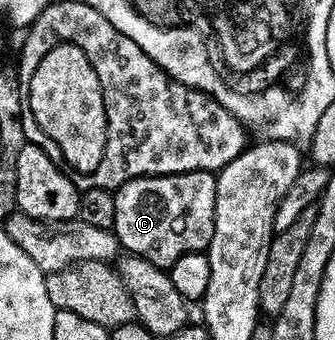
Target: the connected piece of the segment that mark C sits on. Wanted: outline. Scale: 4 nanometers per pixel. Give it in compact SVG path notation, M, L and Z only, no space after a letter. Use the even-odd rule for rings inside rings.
M189 170L183 174L147 174L145 178L128 178L123 186L113 191L116 200L116 220L114 221L114 235L118 237L118 245L127 255L136 258L147 258L152 264L168 268L172 264L176 264L176 260L180 260L180 256L184 256L188 252L196 252L201 254L209 251L210 241L212 240L212 232L214 231L214 217L216 216L216 184L217 177L208 170Z

